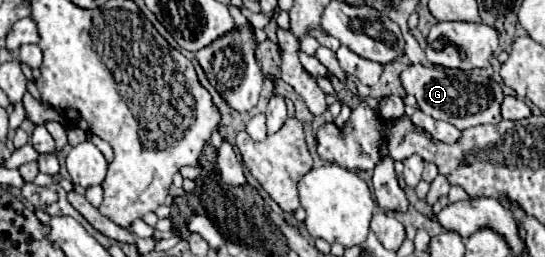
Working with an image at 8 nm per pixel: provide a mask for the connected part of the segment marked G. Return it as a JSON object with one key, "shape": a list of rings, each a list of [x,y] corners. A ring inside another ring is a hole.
{"shape":[[[411,64],[401,72],[403,88],[417,98],[417,106],[431,118],[451,122],[459,130],[479,124],[499,124],[499,106],[503,100],[501,86],[491,78],[481,78],[479,74],[469,74],[463,70],[445,70],[439,66]]]}

